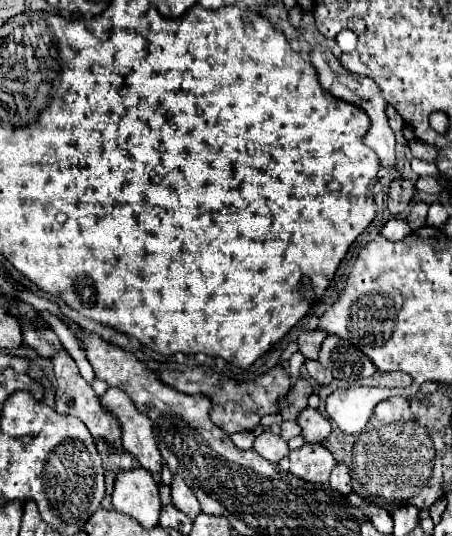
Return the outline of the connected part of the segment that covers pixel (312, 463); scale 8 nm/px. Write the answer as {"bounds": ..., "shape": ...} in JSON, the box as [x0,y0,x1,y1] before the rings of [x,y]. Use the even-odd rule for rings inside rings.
{"bounds":[289,443,335,483],"shape":[[[305,443],[303,447],[289,453],[291,467],[289,471],[311,483],[327,483],[331,469],[335,467],[333,455],[321,443]]]}

